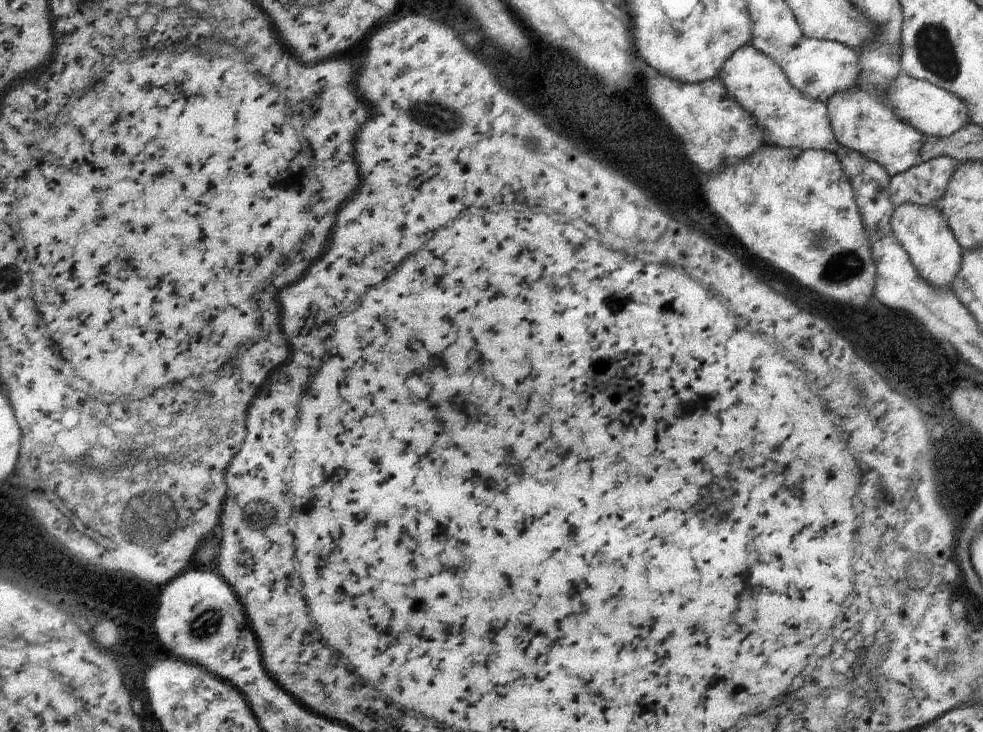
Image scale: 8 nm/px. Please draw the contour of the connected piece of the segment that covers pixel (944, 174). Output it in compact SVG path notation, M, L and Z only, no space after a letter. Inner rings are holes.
M938 157L894 175L888 188L889 199L895 207L905 202L936 206L958 163L950 157Z

